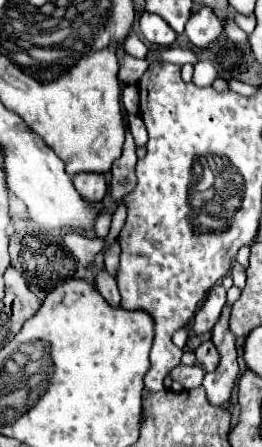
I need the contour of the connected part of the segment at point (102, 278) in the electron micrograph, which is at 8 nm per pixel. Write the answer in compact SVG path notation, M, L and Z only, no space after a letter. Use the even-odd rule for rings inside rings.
M99 271L97 277L95 277L95 283L97 283L97 289L99 293L105 297L105 301L111 305L111 307L119 307L119 289L117 289L117 283L115 279L107 273L107 271Z

